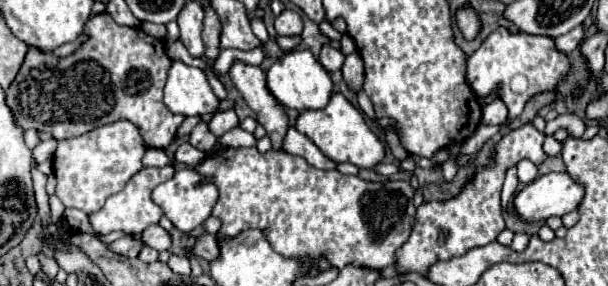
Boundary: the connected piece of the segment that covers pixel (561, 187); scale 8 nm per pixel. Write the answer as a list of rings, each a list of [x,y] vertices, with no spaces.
[[[547,173],[525,185],[513,201],[515,217],[537,223],[549,217],[563,217],[577,209],[583,199],[583,187],[567,173]]]

